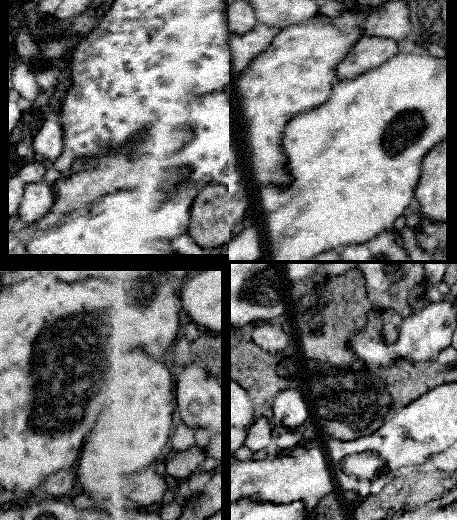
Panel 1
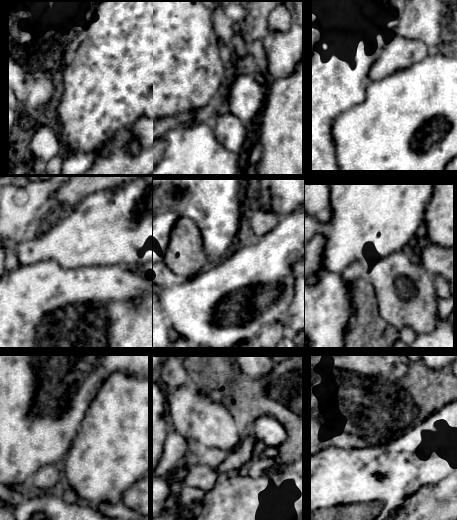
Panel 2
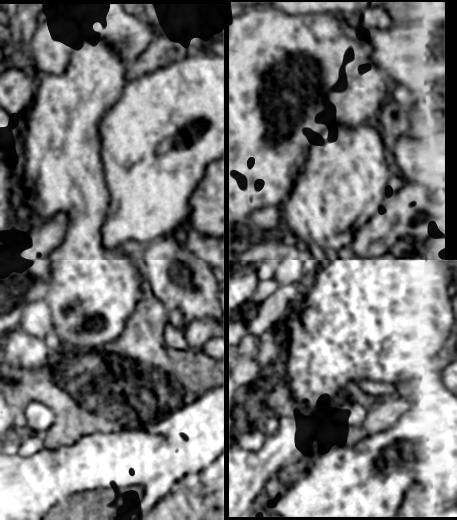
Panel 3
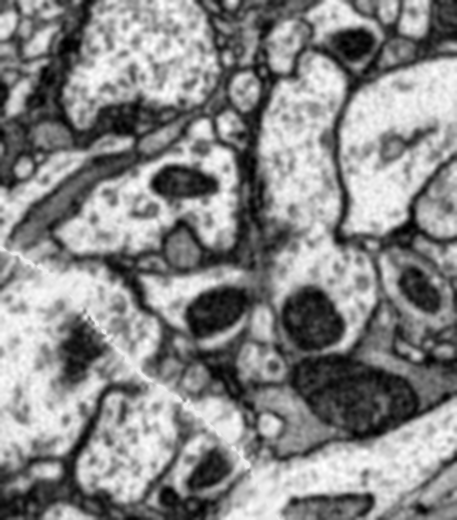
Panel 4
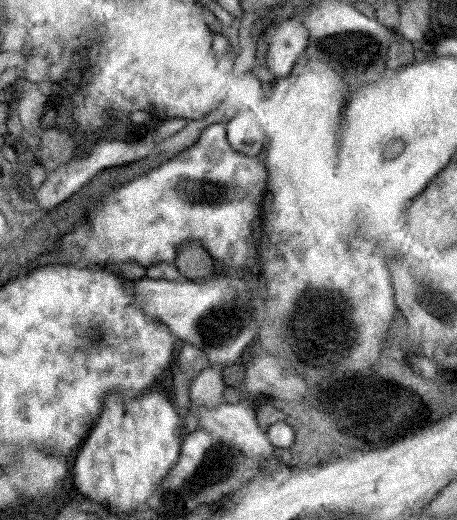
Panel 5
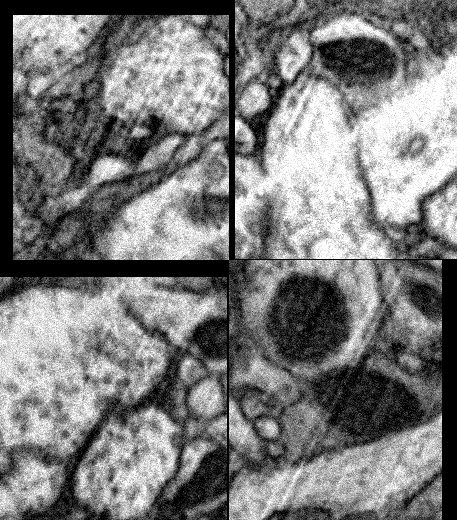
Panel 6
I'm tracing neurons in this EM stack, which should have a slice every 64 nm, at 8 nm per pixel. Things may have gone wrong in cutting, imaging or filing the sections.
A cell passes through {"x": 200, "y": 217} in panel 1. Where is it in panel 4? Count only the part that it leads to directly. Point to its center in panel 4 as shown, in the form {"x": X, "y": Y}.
{"x": 182, "y": 252}

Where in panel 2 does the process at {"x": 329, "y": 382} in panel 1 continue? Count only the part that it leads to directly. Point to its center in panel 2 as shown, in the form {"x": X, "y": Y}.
{"x": 353, "y": 393}

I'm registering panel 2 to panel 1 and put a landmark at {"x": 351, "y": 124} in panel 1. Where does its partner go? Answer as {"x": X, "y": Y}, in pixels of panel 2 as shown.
{"x": 382, "y": 125}

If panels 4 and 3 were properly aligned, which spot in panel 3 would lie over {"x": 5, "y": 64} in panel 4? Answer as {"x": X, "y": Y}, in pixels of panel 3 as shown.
{"x": 238, "y": 335}

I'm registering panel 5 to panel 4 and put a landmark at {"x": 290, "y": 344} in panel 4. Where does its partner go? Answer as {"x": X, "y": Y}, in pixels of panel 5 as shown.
{"x": 301, "y": 353}

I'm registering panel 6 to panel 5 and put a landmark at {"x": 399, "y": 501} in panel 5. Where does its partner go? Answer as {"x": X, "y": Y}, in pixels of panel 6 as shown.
{"x": 384, "y": 492}

